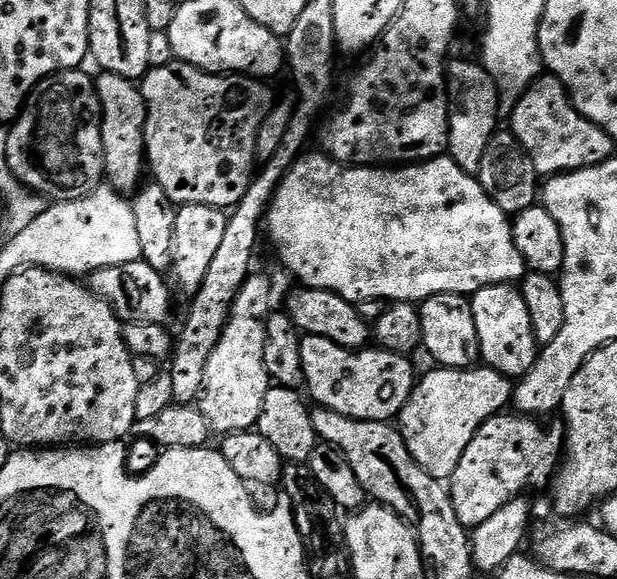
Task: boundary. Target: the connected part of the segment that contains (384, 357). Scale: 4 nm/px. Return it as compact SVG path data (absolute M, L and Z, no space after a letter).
M305 335L300 345L307 395L313 401L316 399L319 407L334 410L346 418L370 422L395 421L416 388L418 371L408 361L411 359L399 352L343 348L325 336Z

